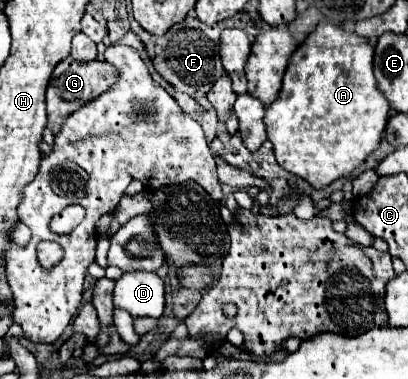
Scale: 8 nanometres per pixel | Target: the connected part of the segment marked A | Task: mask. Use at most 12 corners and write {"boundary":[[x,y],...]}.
{"boundary":[[320,22],[266,108],[278,164],[322,190],[378,146],[374,46]]}

